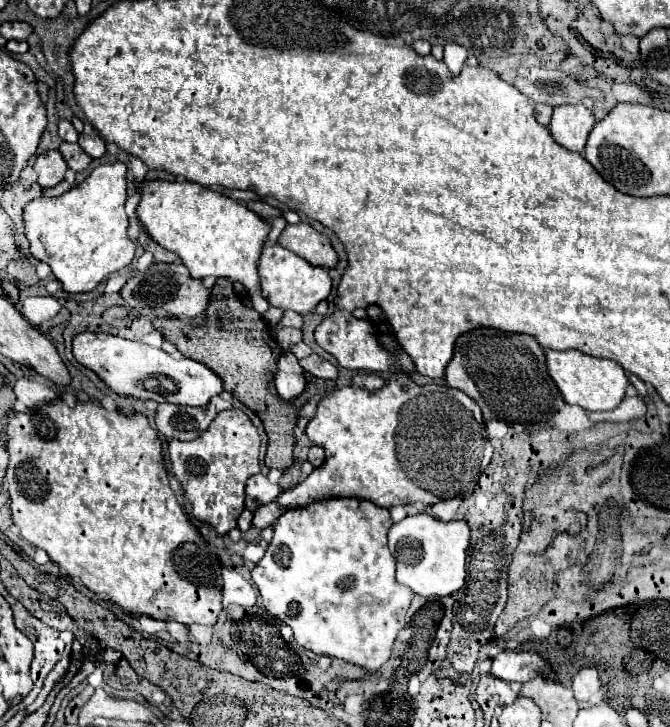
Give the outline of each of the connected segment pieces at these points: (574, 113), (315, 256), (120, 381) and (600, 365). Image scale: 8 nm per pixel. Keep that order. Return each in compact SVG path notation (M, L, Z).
M582 103L578 105L558 105L554 107L554 115L550 121L550 133L568 151L584 151L586 139L594 127L594 117L590 109Z
M298 223L284 229L284 235L280 235L280 245L294 251L296 255L300 255L312 265L320 265L326 269L332 269L338 265L338 255L332 249L330 239L318 233L308 223Z
M80 333L74 337L72 347L74 357L82 365L98 373L120 395L134 395L158 403L206 405L212 397L224 391L224 383L220 381L220 377L204 363L188 357L174 359L162 349L148 347L142 341L130 341L108 333Z
M548 349L546 353L548 353L548 371L556 381L556 385L560 387L560 393L564 395L566 403L580 405L586 411L612 411L626 397L626 389L630 387L630 381L626 377L624 367L618 361L592 357L582 351Z

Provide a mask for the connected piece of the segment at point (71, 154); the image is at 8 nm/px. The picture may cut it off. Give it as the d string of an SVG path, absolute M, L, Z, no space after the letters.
M62 143L62 145L60 145L60 153L62 153L66 165L68 165L72 171L76 171L76 173L78 173L78 171L84 171L84 169L90 165L90 161L92 161L92 157L86 155L86 153L80 149L78 143Z

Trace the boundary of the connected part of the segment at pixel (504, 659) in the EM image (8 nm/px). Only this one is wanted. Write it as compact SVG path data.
M502 651L492 659L492 675L504 681L526 683L544 669L544 659L536 651Z

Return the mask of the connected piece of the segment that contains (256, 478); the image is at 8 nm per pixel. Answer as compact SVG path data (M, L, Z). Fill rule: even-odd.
M262 473L252 475L246 487L246 509L256 511L260 505L274 501L280 493L282 493L282 487L276 483L270 483Z

